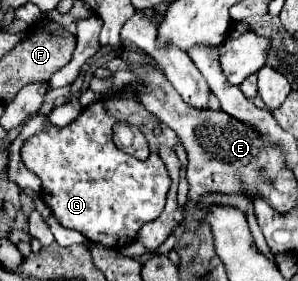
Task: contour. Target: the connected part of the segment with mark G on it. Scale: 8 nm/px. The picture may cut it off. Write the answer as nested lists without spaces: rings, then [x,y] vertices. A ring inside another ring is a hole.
[[[121,91],[115,97],[103,97],[85,107],[83,113],[65,127],[45,123],[37,135],[23,143],[21,159],[27,169],[41,177],[41,199],[53,209],[63,227],[75,229],[95,243],[119,249],[133,243],[137,231],[147,221],[157,219],[165,207],[171,177],[159,157],[161,145],[175,149],[175,145],[181,145],[181,139],[139,103],[135,91]],[[117,121],[131,123],[145,135],[151,149],[147,161],[137,161],[115,147],[111,129]],[[155,127],[163,131],[159,137],[153,135]]]

